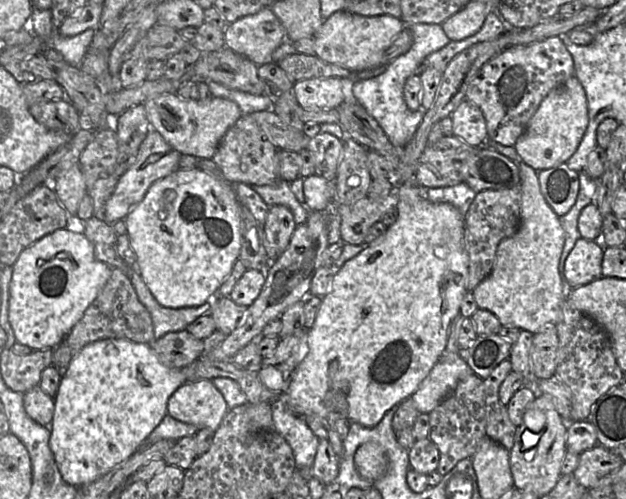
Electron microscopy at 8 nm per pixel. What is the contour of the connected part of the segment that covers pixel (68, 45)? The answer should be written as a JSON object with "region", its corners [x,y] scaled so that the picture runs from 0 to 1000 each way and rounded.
{"region":[[[85,56],[80,94],[99,108],[102,120],[117,132],[128,134],[153,58],[139,58],[118,72],[99,72]]]}

